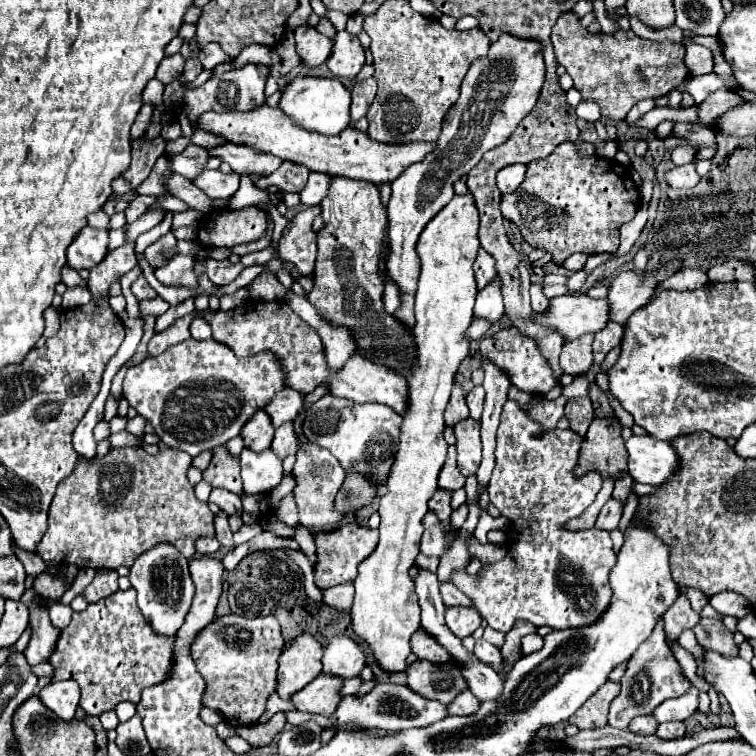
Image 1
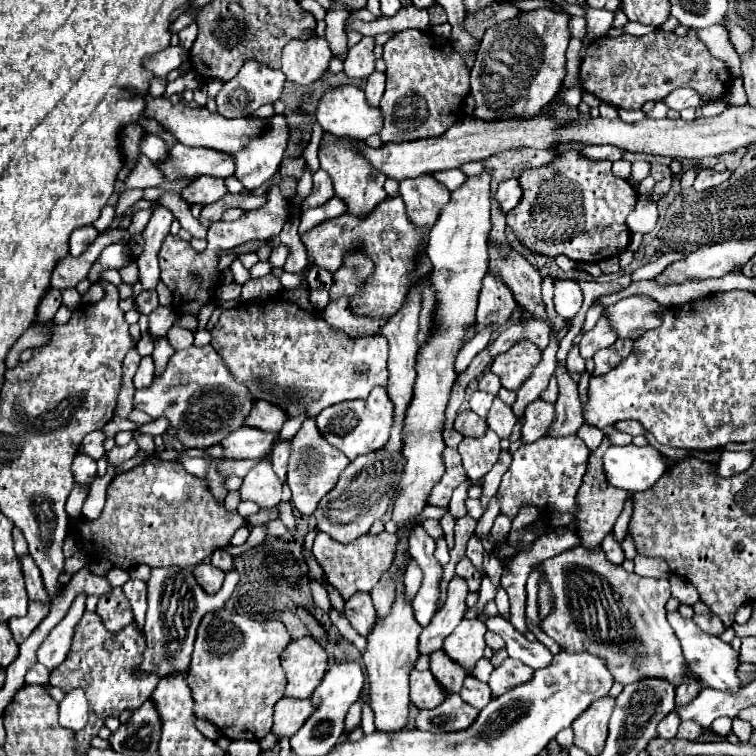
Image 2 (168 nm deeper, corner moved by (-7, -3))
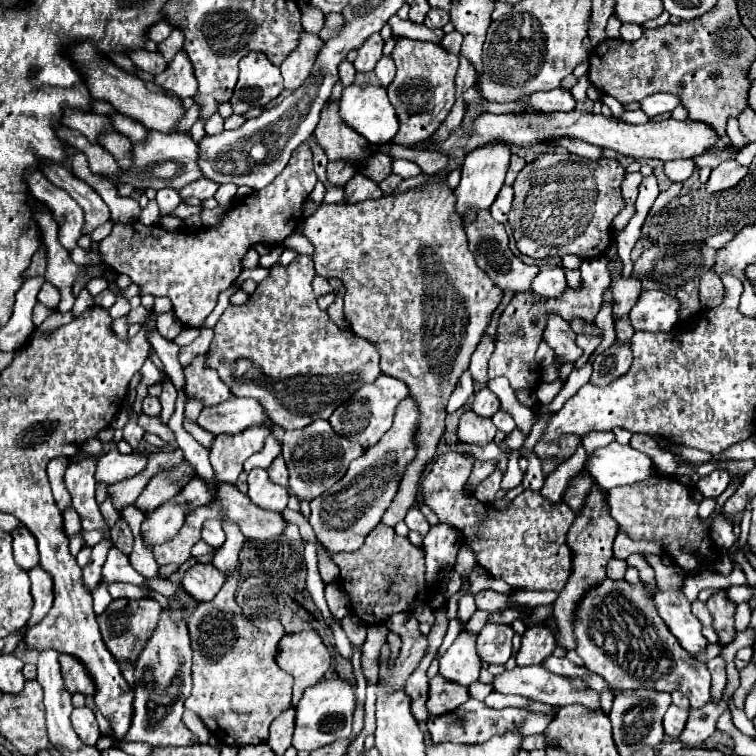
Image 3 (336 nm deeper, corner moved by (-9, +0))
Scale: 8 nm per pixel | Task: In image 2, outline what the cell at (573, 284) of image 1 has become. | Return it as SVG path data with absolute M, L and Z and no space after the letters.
M556 279L556 291L554 291L554 305L556 313L564 319L572 319L582 305L580 287L574 281L568 279Z

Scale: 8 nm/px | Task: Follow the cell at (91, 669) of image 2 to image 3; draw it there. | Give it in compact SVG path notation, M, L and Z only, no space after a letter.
M60 654L58 662L60 662L60 670L62 670L62 678L64 678L66 690L70 694L80 692L80 694L92 698L96 690L94 690L92 678L86 674L84 666L78 660L74 660L74 656L68 656L68 654Z

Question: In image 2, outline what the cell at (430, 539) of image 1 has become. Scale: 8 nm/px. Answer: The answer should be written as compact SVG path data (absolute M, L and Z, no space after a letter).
M424 519L424 521L422 521L422 527L424 527L424 531L428 531L430 537L442 539L442 527L440 527L440 521L436 521L436 519Z

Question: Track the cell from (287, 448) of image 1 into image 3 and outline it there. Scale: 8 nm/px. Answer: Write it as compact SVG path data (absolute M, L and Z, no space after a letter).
M278 456L278 458L272 462L272 466L268 468L268 476L270 476L270 480L272 480L274 484L280 484L280 486L284 486L284 488L288 486L288 468L286 468L282 456Z

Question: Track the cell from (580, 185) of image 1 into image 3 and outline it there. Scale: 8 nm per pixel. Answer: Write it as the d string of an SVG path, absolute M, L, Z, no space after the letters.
M548 152L540 154L534 162L526 164L514 182L514 204L508 216L508 224L512 228L512 236L516 240L516 248L532 258L548 258L548 256L564 256L574 254L582 260L606 256L612 244L610 222L624 208L620 184L624 180L624 168L610 158L588 160L570 152Z

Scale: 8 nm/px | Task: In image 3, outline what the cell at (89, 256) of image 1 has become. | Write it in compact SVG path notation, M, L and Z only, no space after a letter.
M30 172L30 176L26 176L26 182L30 184L30 194L52 210L54 220L62 220L62 224L58 224L60 244L66 250L76 248L76 242L82 236L82 226L84 226L82 208L70 198L66 190L48 182L42 172Z

